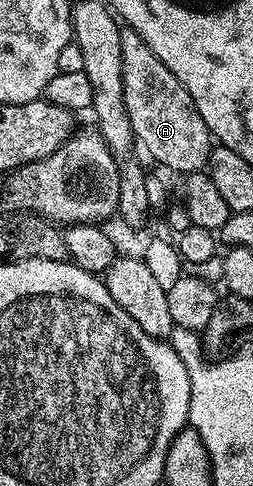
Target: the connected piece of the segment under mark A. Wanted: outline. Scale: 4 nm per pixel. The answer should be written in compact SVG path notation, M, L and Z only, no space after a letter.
M129 27L121 30L121 62L125 108L133 125L136 143L160 167L182 174L202 171L210 161L213 137L185 86L153 54L144 39Z

